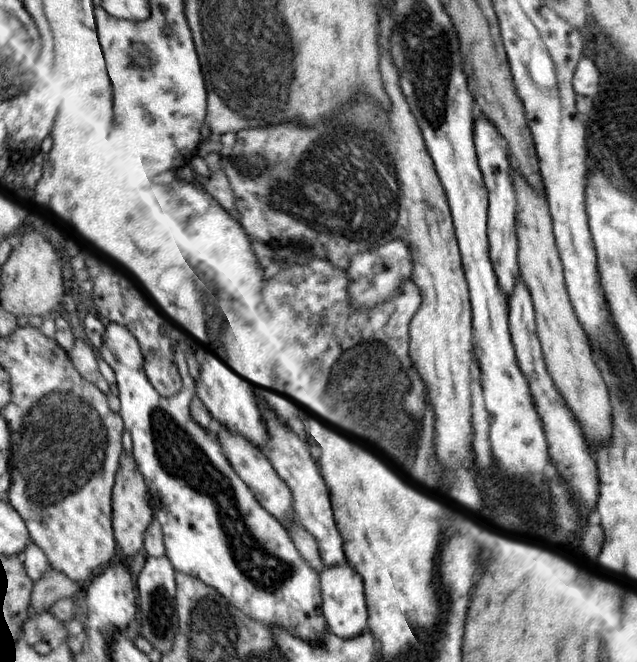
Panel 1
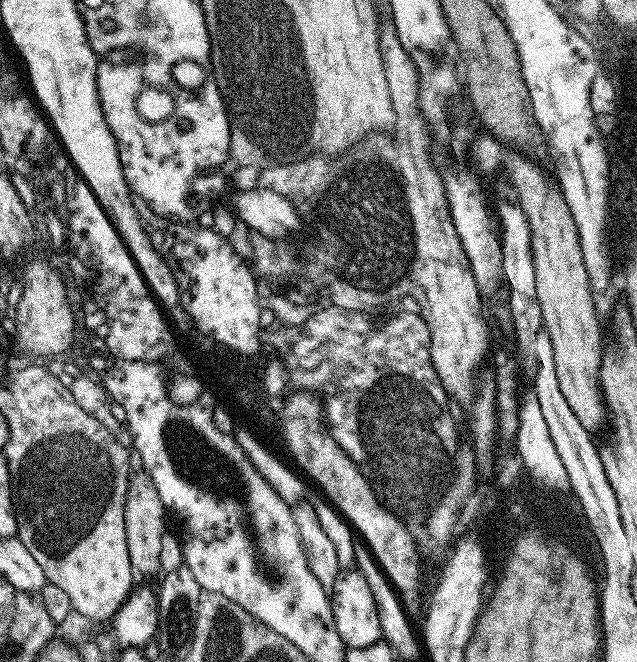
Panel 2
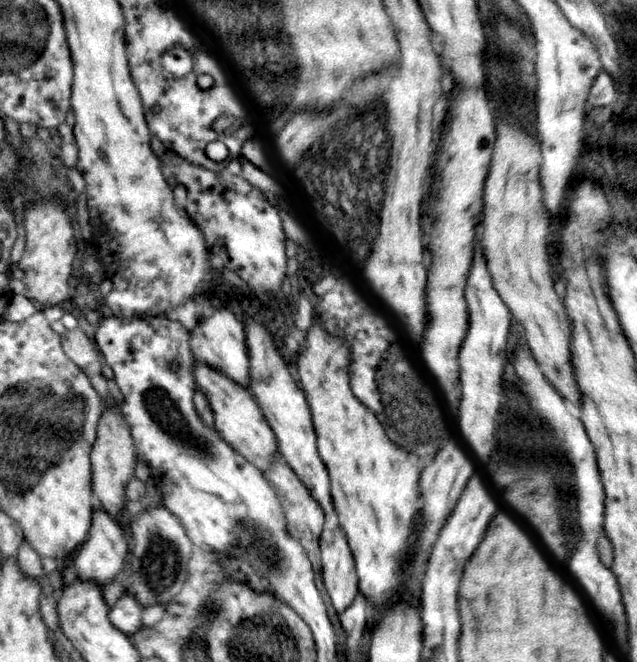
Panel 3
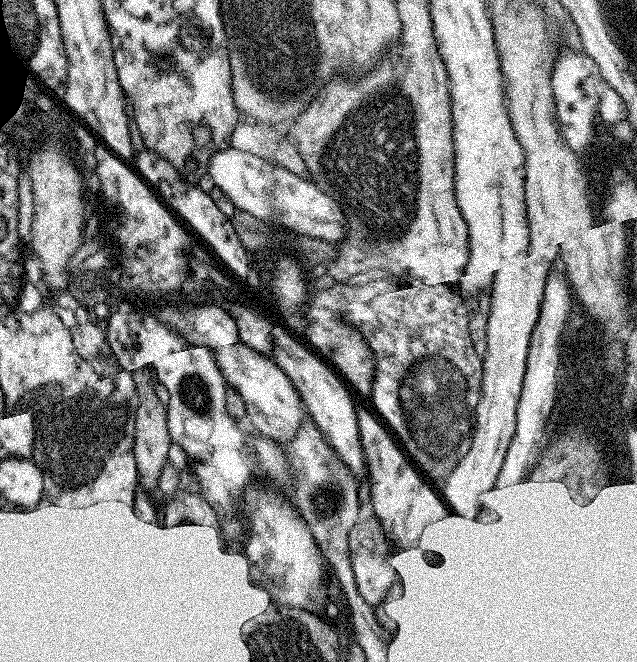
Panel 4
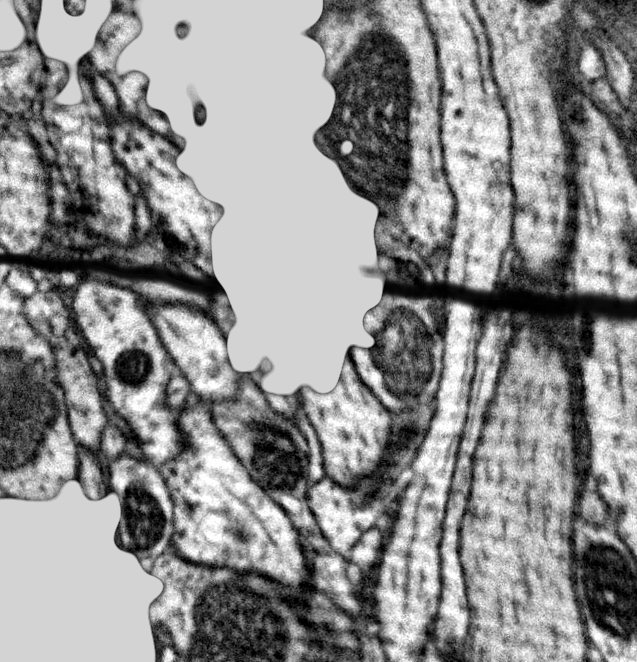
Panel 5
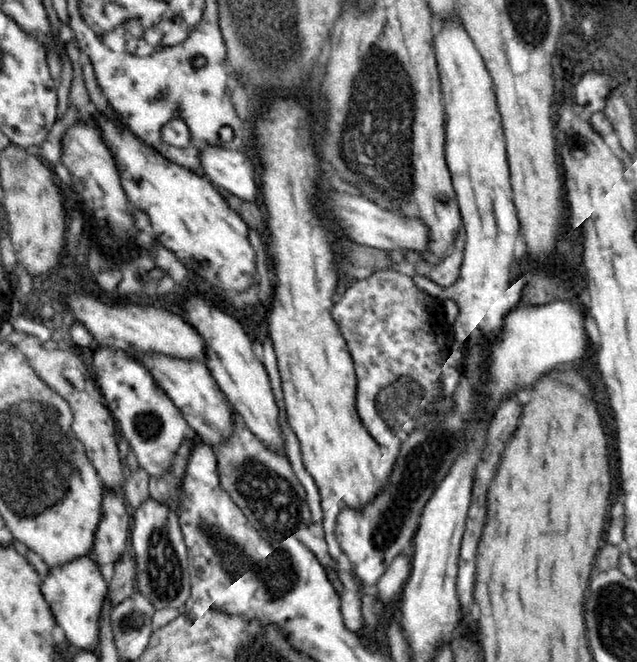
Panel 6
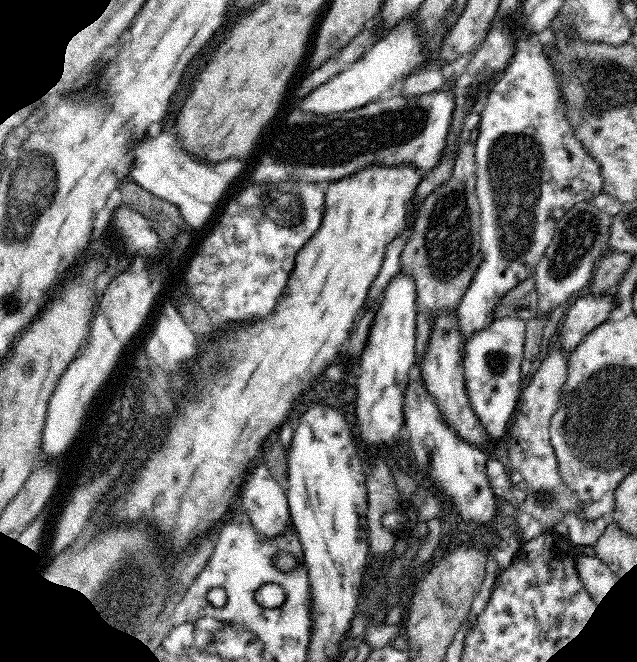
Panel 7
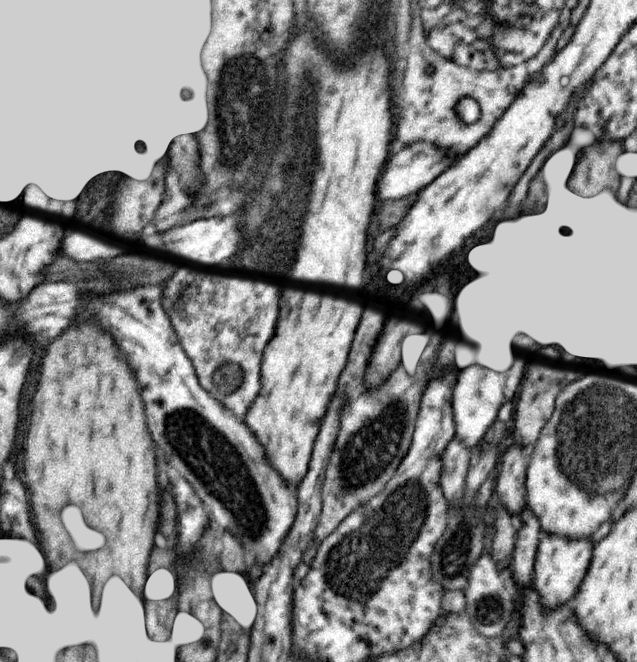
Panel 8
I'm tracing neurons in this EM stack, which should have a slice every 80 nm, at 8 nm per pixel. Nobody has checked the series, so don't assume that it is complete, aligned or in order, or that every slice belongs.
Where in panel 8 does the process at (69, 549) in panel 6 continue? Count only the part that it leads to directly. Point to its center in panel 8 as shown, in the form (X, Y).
(583, 458)

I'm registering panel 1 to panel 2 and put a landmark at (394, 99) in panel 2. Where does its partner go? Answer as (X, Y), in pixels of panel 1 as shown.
(378, 33)

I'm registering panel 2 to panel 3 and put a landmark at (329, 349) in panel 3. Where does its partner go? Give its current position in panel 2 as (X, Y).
(309, 391)

